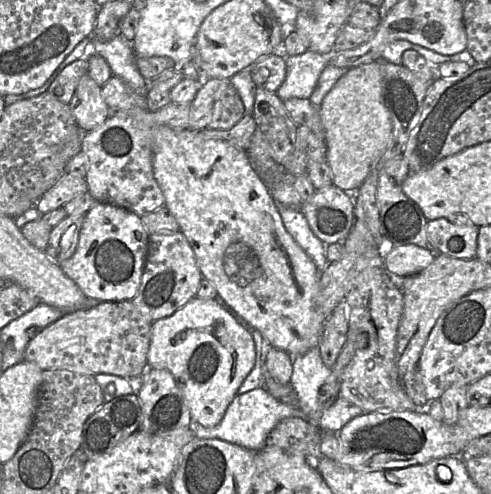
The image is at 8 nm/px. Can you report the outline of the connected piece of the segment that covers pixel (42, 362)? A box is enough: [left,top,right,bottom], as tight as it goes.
[24,301,151,378]

